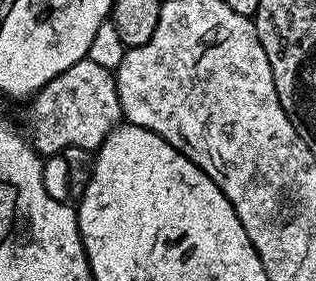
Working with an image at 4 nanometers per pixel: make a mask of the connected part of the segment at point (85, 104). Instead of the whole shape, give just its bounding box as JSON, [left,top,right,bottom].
[26,59,123,155]

